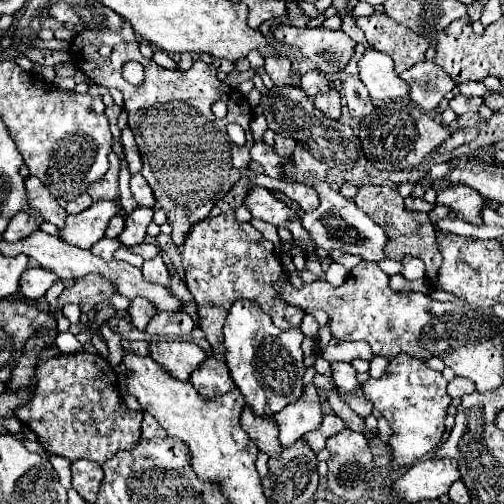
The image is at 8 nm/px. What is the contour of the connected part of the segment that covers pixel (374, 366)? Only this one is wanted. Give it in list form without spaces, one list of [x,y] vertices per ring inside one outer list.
[[[375,356],[373,360],[371,360],[371,370],[368,371],[369,376],[371,378],[379,378],[379,376],[383,376],[385,372],[387,372],[387,358],[383,358],[383,356]]]

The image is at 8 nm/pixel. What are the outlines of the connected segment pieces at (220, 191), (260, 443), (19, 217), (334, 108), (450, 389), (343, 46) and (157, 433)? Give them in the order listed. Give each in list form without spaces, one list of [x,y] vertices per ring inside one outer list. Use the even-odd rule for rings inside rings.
[[[123,22],[119,30],[111,32],[79,32],[71,42],[69,54],[77,69],[89,80],[97,82],[99,86],[121,90],[125,110],[129,114],[129,128],[135,134],[143,160],[141,174],[149,182],[159,208],[167,212],[167,222],[173,228],[173,244],[181,246],[187,232],[191,232],[199,220],[209,216],[211,208],[229,194],[233,184],[249,166],[249,148],[253,144],[249,122],[253,120],[253,108],[237,88],[221,82],[217,78],[217,70],[203,60],[195,60],[187,72],[165,70],[157,66],[155,60],[145,60],[139,52],[137,36],[127,22]],[[103,44],[113,48],[111,58],[99,56],[97,50]],[[129,60],[135,60],[145,68],[145,80],[141,86],[133,86],[121,78],[121,66]],[[217,100],[227,104],[225,120],[217,120],[211,112],[211,106]],[[229,122],[237,122],[245,130],[245,148],[233,144],[227,136],[225,126]]]
[[[245,408],[243,414],[241,414],[241,428],[247,432],[247,436],[251,440],[255,440],[257,448],[261,452],[265,452],[269,458],[275,458],[279,456],[279,452],[283,450],[279,446],[279,440],[277,440],[277,424],[275,420],[271,418],[257,418],[251,408]]]
[[[19,212],[19,214],[15,214],[11,218],[11,222],[9,222],[9,226],[7,226],[7,230],[5,230],[5,234],[1,238],[5,242],[17,242],[17,240],[27,238],[35,230],[39,230],[37,218],[33,214],[29,214],[29,212]]]
[[[333,86],[327,94],[315,96],[313,102],[315,102],[315,108],[321,110],[327,118],[333,118],[333,120],[341,118],[341,100],[339,100],[339,92]]]
[[[455,376],[455,378],[449,382],[449,386],[447,386],[447,394],[449,394],[451,398],[461,398],[461,396],[465,396],[465,394],[471,394],[473,390],[475,390],[475,384],[471,384],[471,380],[461,378],[461,376]]]
[[[277,26],[273,30],[279,42],[297,46],[303,56],[307,56],[317,70],[323,74],[341,72],[353,52],[355,42],[343,30],[327,30],[327,28],[295,28],[295,26]]]
[[[143,414],[143,424],[141,424],[141,438],[165,438],[165,430],[153,420],[151,414]]]

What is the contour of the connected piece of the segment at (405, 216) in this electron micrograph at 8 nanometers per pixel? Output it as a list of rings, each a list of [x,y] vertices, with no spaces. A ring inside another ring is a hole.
[[[359,186],[357,194],[355,194],[355,204],[367,214],[371,216],[371,220],[375,220],[385,232],[387,232],[387,258],[401,262],[405,256],[415,256],[421,258],[425,262],[425,278],[435,284],[435,276],[437,270],[443,262],[441,252],[437,250],[437,242],[435,242],[435,228],[429,222],[429,216],[425,212],[411,212],[405,208],[403,198],[399,196],[397,190],[389,188],[389,186]]]

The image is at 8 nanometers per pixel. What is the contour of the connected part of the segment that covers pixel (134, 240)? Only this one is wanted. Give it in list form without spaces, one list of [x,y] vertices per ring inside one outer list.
[[[135,208],[133,214],[125,218],[125,230],[119,234],[119,242],[123,246],[141,244],[145,238],[145,230],[147,230],[151,220],[153,220],[151,208]]]

